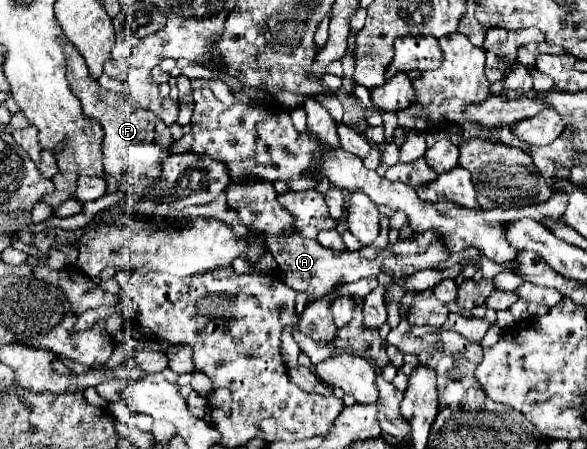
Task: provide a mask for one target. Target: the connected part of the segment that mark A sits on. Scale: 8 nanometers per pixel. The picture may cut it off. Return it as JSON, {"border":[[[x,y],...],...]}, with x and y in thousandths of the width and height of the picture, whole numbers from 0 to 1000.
{"border":[[[440,405],[433,414],[388,410],[385,437],[392,459],[405,468],[412,494],[419,494],[426,512],[450,526],[457,557],[474,584],[474,615],[480,628],[504,650],[521,655],[525,668],[559,655],[576,624],[606,628],[624,615],[644,615],[647,606],[661,606],[668,619],[688,619],[712,601],[736,597],[763,575],[763,557],[753,557],[753,548],[746,548],[746,530],[733,530],[733,521],[709,521],[698,535],[678,535],[675,543],[661,543],[658,557],[637,557],[637,548],[624,548],[613,561],[569,561],[549,552],[542,535],[528,535],[511,521],[511,512],[501,503],[501,481],[474,450],[463,405]]]}

